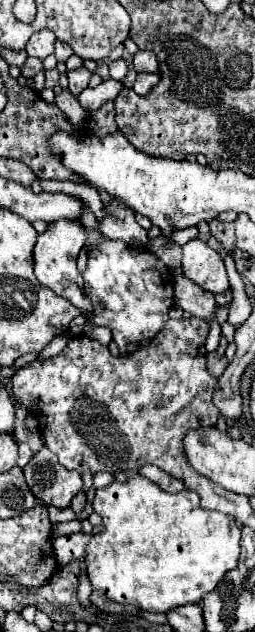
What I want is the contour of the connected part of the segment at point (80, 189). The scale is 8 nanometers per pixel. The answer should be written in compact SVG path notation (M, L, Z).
M39 180L43 191L50 193L64 193L83 200L100 221L106 214L104 205L98 191L86 183L74 183L69 181Z

